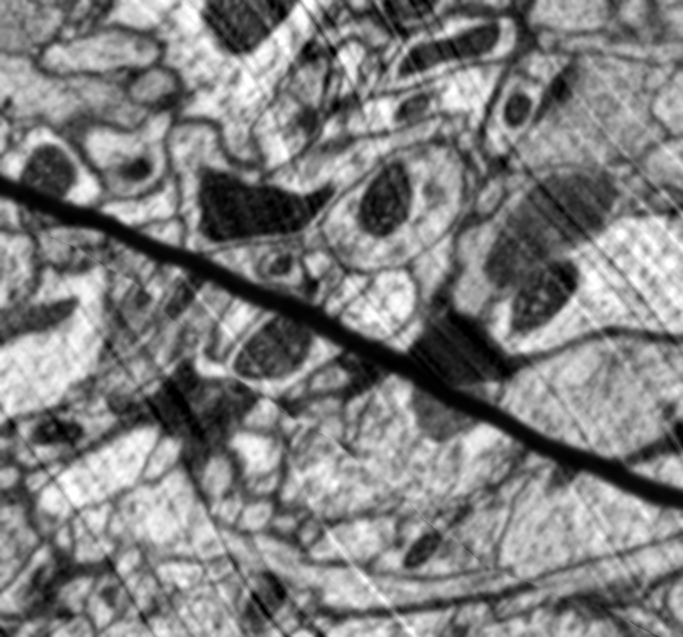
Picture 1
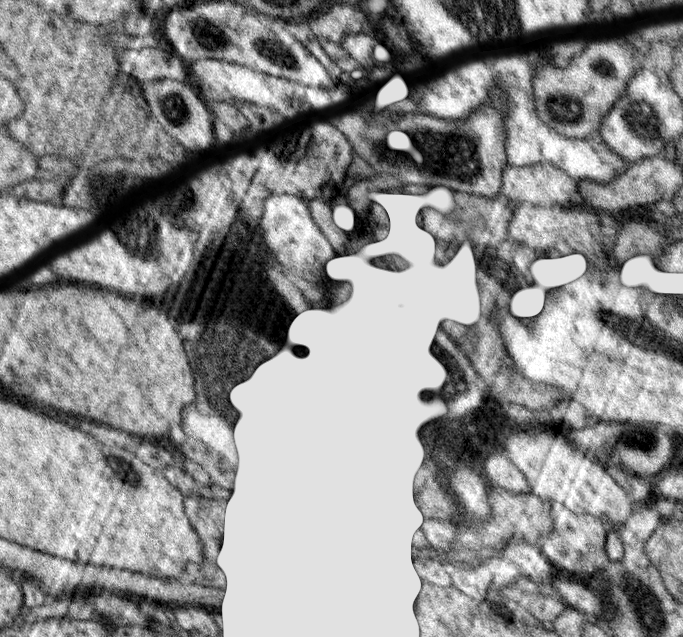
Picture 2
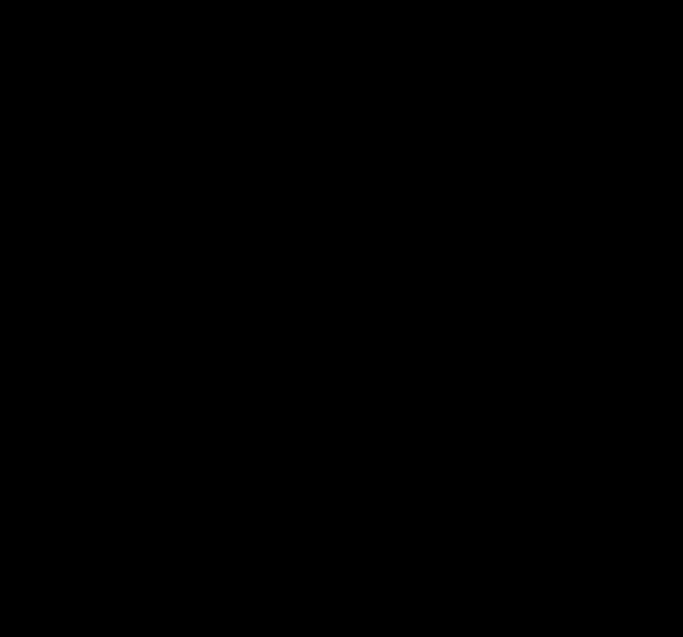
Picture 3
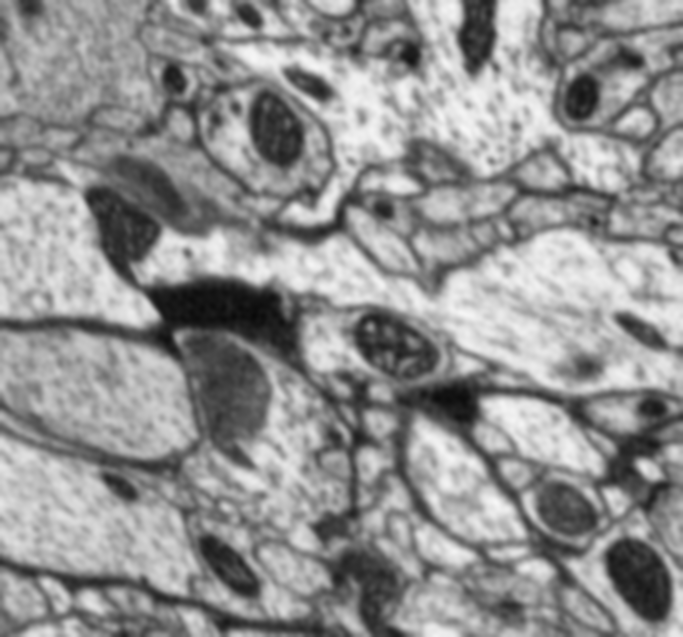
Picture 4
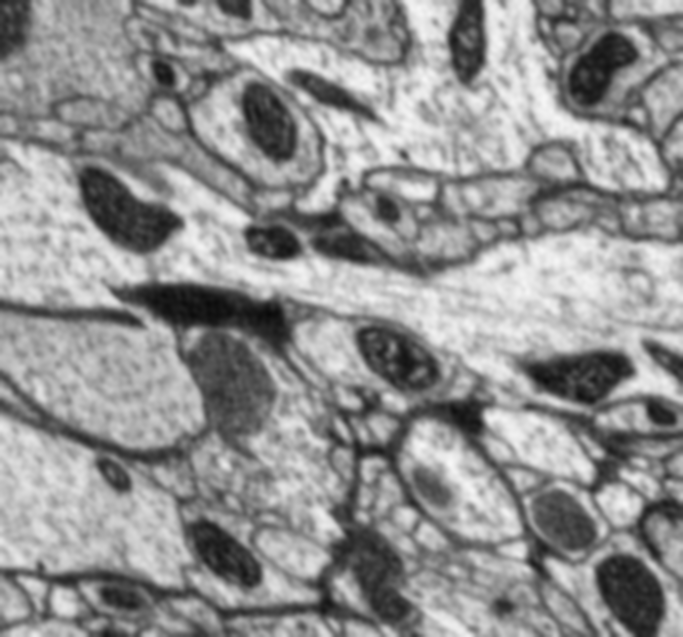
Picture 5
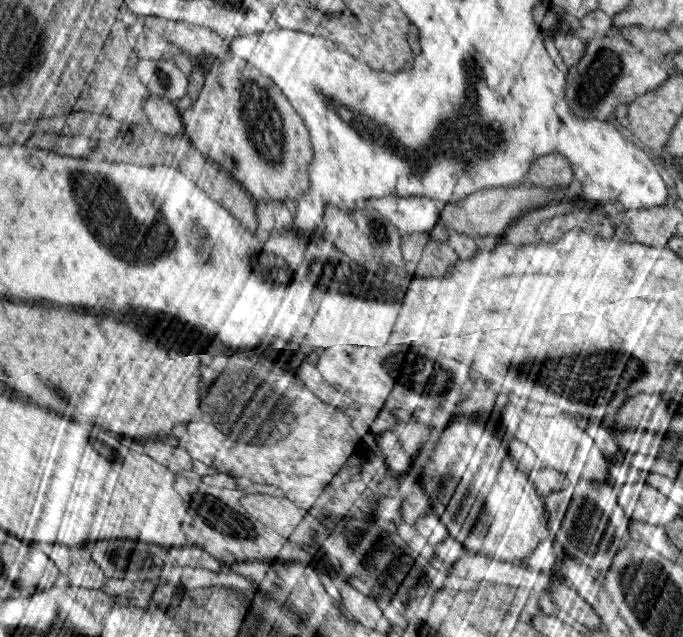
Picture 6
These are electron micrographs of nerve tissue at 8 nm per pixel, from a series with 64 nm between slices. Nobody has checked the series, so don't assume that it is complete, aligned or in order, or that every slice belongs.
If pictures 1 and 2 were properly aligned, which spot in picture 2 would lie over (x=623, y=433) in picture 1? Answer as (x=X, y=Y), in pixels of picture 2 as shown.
(x=55, y=391)

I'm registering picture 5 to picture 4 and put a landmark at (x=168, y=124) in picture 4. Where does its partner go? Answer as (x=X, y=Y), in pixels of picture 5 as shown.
(x=159, y=120)

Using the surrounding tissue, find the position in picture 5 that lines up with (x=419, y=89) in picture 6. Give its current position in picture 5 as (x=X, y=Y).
(x=410, y=72)

